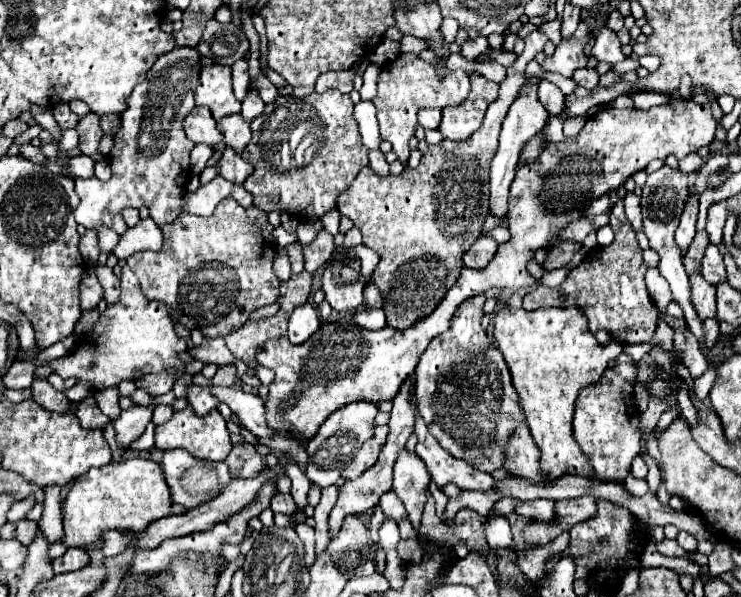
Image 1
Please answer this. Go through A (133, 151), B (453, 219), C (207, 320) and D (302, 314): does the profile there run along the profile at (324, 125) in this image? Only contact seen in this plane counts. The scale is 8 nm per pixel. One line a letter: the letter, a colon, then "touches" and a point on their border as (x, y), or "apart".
A: touches (249, 193)
B: touches (349, 184)
C: touches (259, 208)
D: apart

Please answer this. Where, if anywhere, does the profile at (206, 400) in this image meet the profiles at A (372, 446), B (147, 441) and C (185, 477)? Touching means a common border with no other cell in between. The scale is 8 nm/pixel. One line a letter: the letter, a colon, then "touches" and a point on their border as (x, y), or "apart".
A: apart
B: apart
C: apart

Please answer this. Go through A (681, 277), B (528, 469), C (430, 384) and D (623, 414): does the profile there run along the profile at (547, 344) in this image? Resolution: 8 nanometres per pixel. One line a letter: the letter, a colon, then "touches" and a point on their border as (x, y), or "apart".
A: apart
B: touches (539, 450)
C: touches (511, 377)
D: touches (572, 423)

